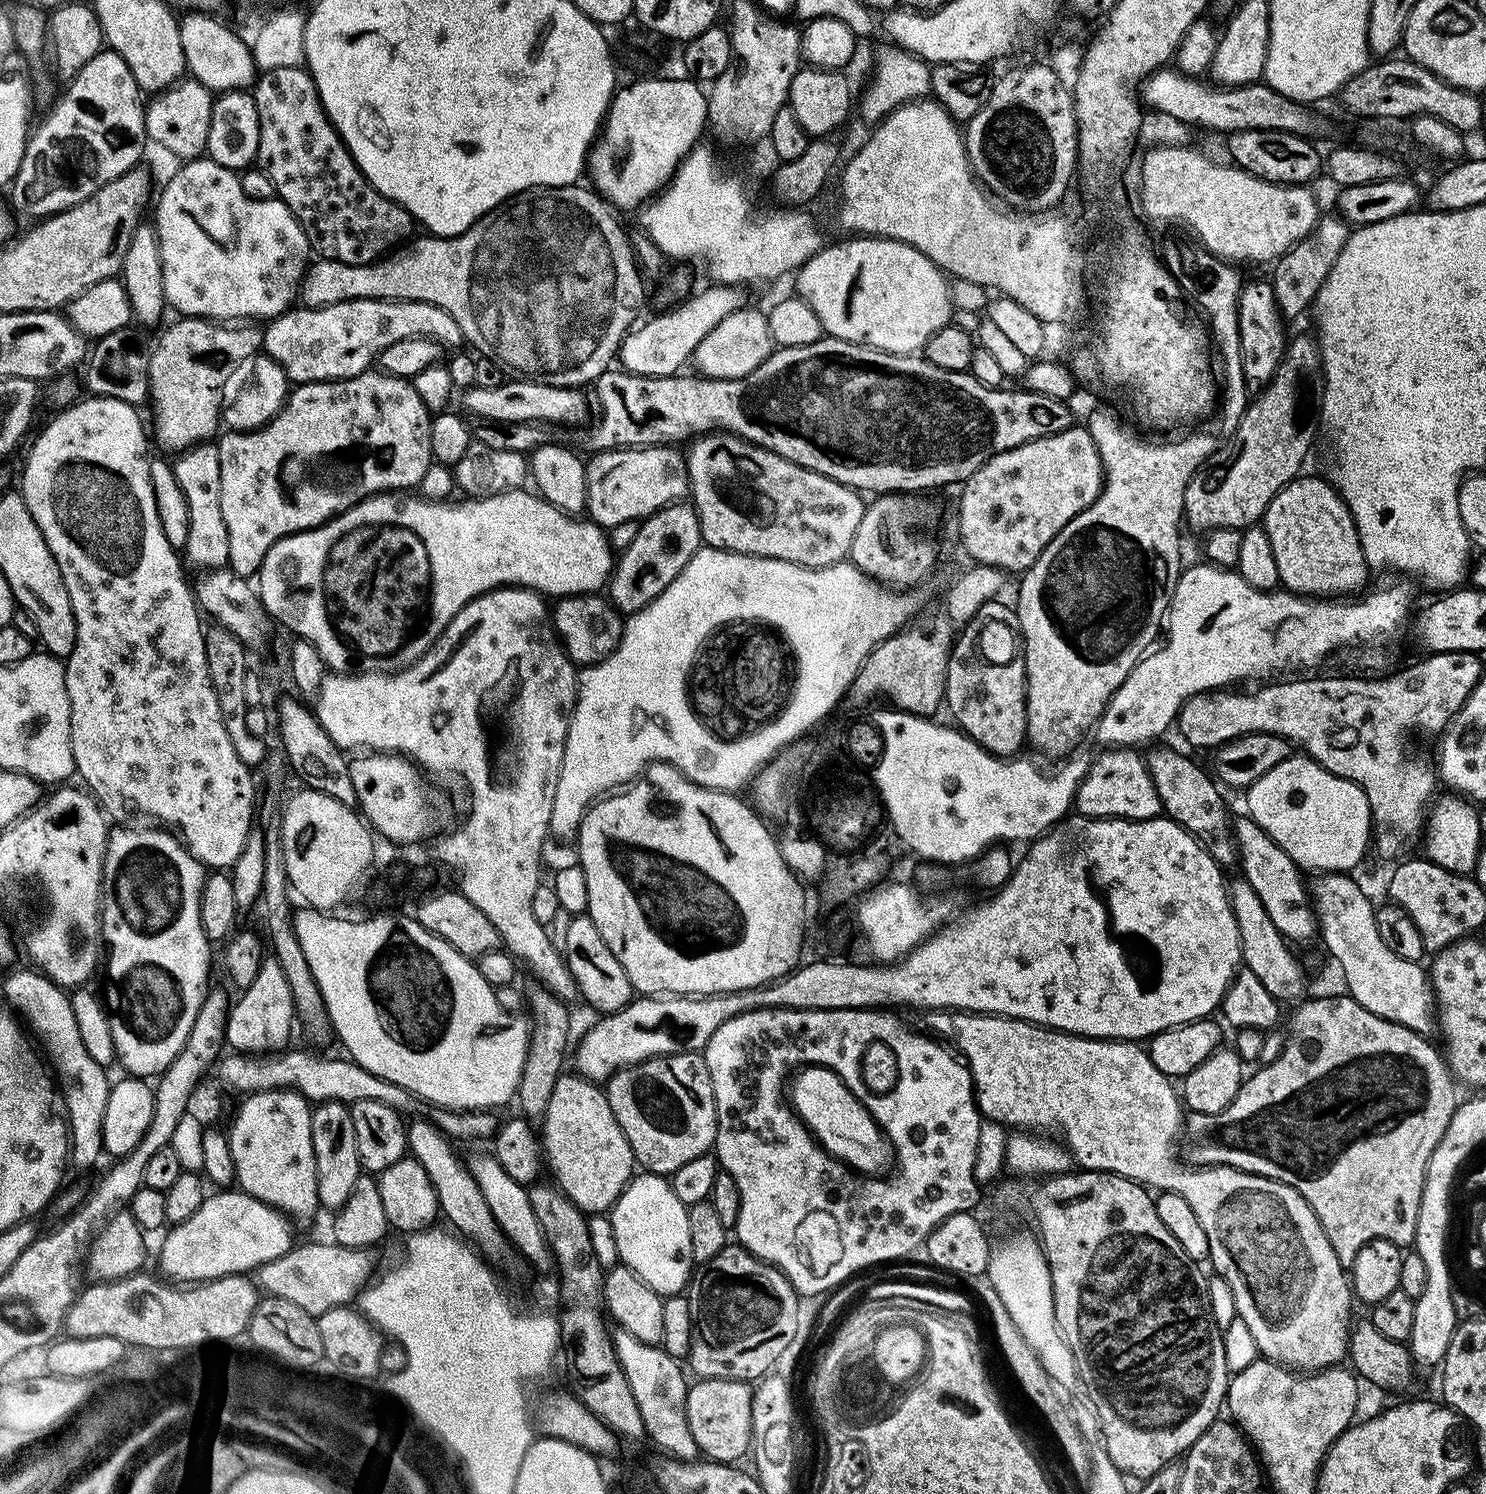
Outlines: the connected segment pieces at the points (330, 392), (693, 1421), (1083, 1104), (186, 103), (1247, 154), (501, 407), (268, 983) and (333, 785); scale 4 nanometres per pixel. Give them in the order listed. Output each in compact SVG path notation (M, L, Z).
M367 370L348 380L325 380L309 383L307 387L293 387L271 425L247 437L253 456L237 464L229 463L222 474L222 518L226 518L230 538L227 567L241 578L255 577L270 546L283 536L316 528L368 496L415 489L434 462L431 433L430 411L413 381L403 376Z
M702 1378L689 1387L686 1404L688 1426L699 1451L707 1459L734 1464L747 1452L750 1438L754 1436L753 1395L753 1387L742 1380Z
M932 1010L927 1013L927 1016L928 1024L933 1028L931 1031L937 1037L945 1041L953 1040L953 1042L948 1042L955 1045L958 1052L958 1047L960 1047L959 1055L966 1061L966 1067L972 1073L976 1106L980 1109L981 1117L988 1119L989 1116L994 1123L1005 1124L1006 1127L1012 1128L1008 1130L1031 1130L1036 1134L1060 1132L1059 1139L1064 1148L1081 1169L1089 1172L1113 1172L1116 1176L1134 1180L1157 1193L1177 1192L1182 1194L1182 1198L1186 1198L1186 1202L1190 1202L1194 1214L1198 1214L1198 1222L1202 1222L1202 1230L1206 1230L1208 1260L1216 1267L1217 1274L1228 1283L1228 1288L1232 1291L1232 1300L1236 1303L1235 1315L1242 1322L1246 1322L1250 1335L1254 1337L1256 1351L1263 1359L1272 1360L1275 1364L1283 1364L1284 1367L1293 1370L1319 1370L1339 1365L1347 1357L1350 1325L1354 1320L1354 1315L1352 1316L1354 1293L1350 1287L1349 1277L1346 1275L1345 1265L1338 1262L1338 1254L1334 1254L1334 1246L1330 1246L1330 1238L1326 1238L1324 1227L1318 1222L1314 1210L1308 1205L1306 1198L1298 1194L1296 1188L1272 1180L1268 1176L1261 1176L1254 1172L1241 1172L1238 1168L1196 1167L1189 1166L1187 1163L1186 1165L1179 1164L1176 1161L1176 1144L1172 1141L1176 1136L1175 1130L1172 1129L1176 1124L1176 1092L1172 1089L1173 1081L1164 1076L1162 1070L1154 1066L1154 1062L1150 1062L1147 1051L1139 1043L1130 1040L1098 1040L1091 1036L1073 1036L1070 1032L1057 1032L1054 1028L1041 1028L1038 1024L1027 1024L1025 1020L1009 1020L1007 1016L986 1016L955 1010Z
M193 78L181 79L171 88L153 95L144 110L147 139L170 148L182 160L197 159L207 149L213 99L211 89Z
M1242 130L1241 132L1233 132L1227 137L1228 152L1232 155L1231 163L1235 167L1241 168L1243 172L1249 172L1252 176L1256 176L1260 180L1268 180L1271 184L1299 184L1307 185L1308 180L1314 179L1319 170L1323 169L1324 156L1318 152L1315 144L1311 139L1295 136L1289 132L1282 130Z
M514 378L497 387L471 387L464 393L464 404L474 414L488 422L514 422L547 424L576 424L586 416L586 398L577 387L546 386L544 383L531 383Z
M274 958L261 959L260 969L248 981L240 997L235 997L230 1008L226 1025L226 1040L234 1046L237 1053L263 1054L279 1053L289 1047L288 1039L292 1036L292 1020L297 1019L296 1003L286 982L282 966Z
M290 696L281 698L278 704L278 726L286 754L287 765L307 783L311 791L328 794L348 807L357 805L357 795L350 779L349 761L341 749L329 738L317 722L315 713Z

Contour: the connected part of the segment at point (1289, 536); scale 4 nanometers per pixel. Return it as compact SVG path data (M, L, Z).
M1307 474L1291 480L1270 502L1262 517L1262 526L1270 538L1270 547L1274 549L1274 562L1278 562L1280 584L1301 598L1344 598L1359 593L1356 591L1370 575L1354 518L1340 493L1327 479L1324 480Z

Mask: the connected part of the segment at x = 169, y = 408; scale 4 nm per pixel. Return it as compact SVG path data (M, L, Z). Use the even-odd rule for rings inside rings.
M207 317L178 319L151 349L148 374L150 405L156 415L156 440L171 454L212 438L216 423L219 425L222 420L226 378L246 358L257 355L264 343L263 331L252 324L229 326Z

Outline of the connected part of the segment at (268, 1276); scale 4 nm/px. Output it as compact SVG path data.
M326 1242L297 1245L287 1254L262 1265L256 1272L259 1287L267 1295L286 1298L296 1306L301 1306L302 1310L314 1317L320 1317L337 1306L353 1303L373 1275L372 1254L367 1249Z

